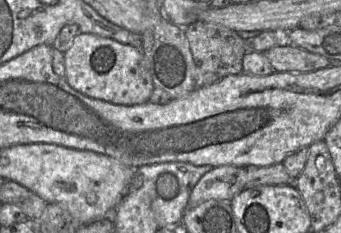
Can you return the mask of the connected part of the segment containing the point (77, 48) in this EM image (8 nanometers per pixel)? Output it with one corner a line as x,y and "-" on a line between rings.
79,33
64,53
65,80
74,90
93,99
118,105
140,105
149,101
155,89
148,61
140,48
91,33

